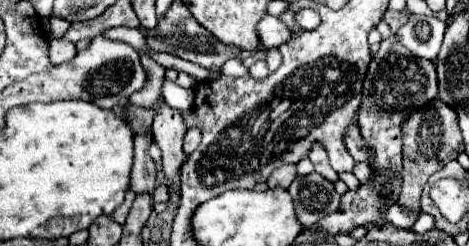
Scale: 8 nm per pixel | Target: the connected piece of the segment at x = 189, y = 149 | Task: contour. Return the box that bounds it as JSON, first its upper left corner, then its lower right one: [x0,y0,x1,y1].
[183,129,201,155]

